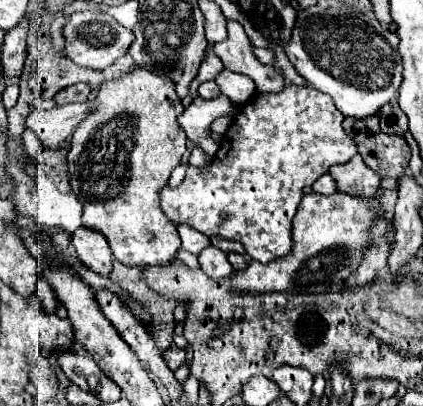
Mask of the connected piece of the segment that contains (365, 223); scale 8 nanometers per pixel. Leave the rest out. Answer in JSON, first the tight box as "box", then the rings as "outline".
{"box":[231,188,397,294],"outline":[[[397,188],[385,190],[375,202],[361,202],[361,198],[349,198],[341,192],[331,196],[307,194],[293,218],[293,248],[287,256],[261,264],[251,260],[245,270],[231,274],[233,290],[239,294],[269,294],[269,292],[289,292],[289,294],[323,294],[333,284],[349,278],[357,270],[361,260],[361,246],[365,246],[365,230],[373,220],[377,210],[385,212],[385,218],[393,214],[397,200]]]}

